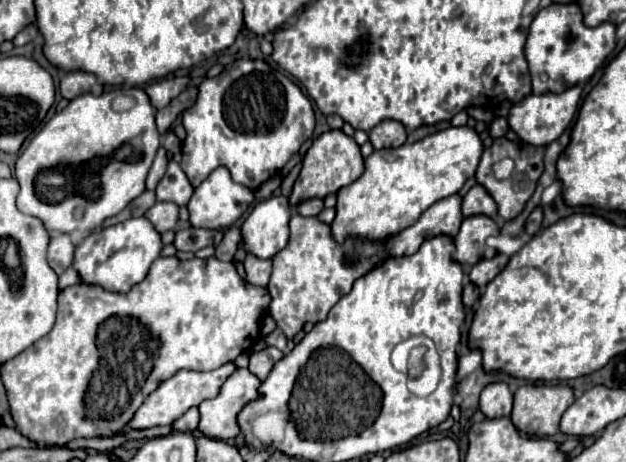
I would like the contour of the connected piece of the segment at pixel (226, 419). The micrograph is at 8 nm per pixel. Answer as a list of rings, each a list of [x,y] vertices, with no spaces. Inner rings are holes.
[[[248,368],[234,370],[234,374],[222,384],[216,398],[204,400],[200,404],[200,426],[198,430],[208,438],[230,440],[240,434],[240,426],[236,424],[236,414],[244,408],[246,402],[256,400],[260,388],[260,380],[248,372]]]

